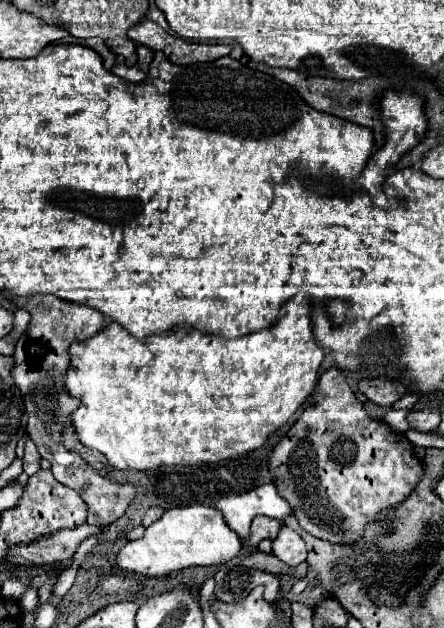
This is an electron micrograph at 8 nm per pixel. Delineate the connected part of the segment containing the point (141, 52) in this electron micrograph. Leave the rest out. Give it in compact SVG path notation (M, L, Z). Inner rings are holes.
M138 45L136 47L136 53L138 53L138 67L146 73L148 71L148 65L150 65L150 61L154 57L154 51L148 49L148 47L144 47L144 45Z

